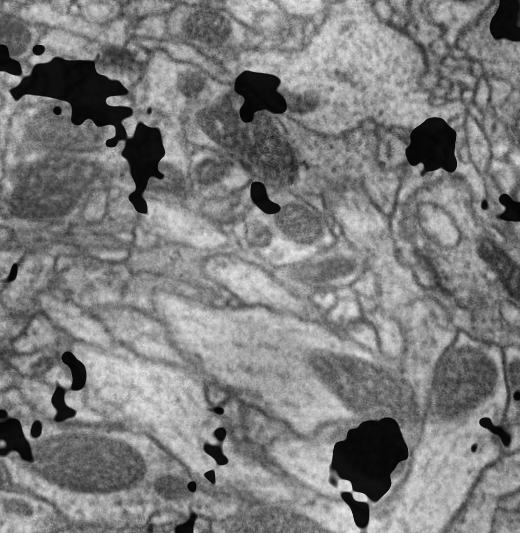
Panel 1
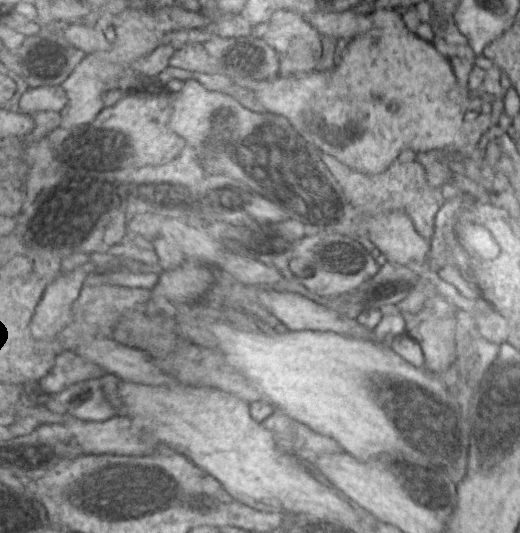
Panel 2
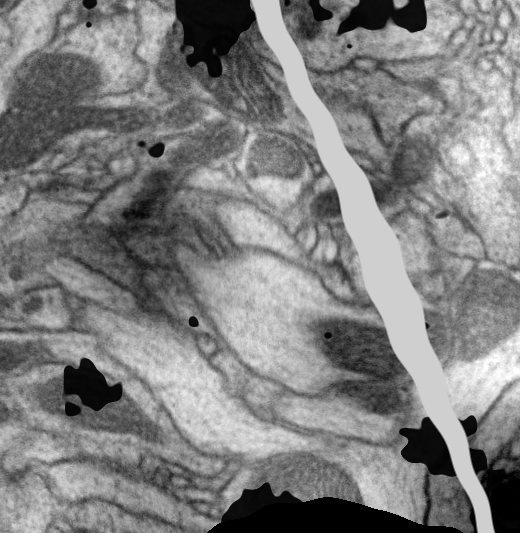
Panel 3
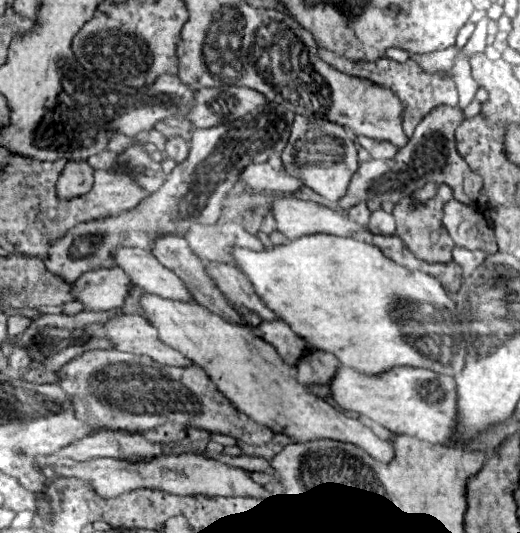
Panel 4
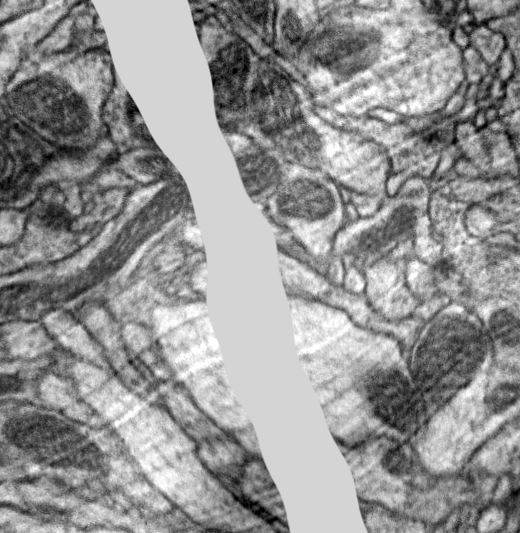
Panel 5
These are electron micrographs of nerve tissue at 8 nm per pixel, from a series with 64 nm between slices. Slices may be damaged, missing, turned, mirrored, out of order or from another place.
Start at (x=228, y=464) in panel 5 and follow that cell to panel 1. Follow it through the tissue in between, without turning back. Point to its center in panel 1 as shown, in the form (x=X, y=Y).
(x=258, y=428)

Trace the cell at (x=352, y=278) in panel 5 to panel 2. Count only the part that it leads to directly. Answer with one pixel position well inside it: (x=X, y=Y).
(x=390, y=326)

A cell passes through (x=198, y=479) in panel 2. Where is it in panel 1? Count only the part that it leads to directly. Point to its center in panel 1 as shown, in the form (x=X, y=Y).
(x=95, y=475)

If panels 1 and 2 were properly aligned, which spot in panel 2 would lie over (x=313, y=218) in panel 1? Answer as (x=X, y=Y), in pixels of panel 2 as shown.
(x=359, y=252)

